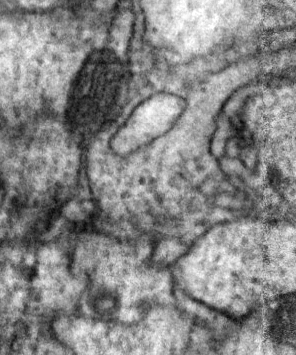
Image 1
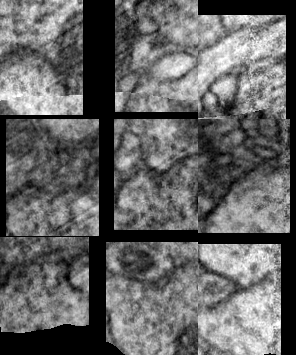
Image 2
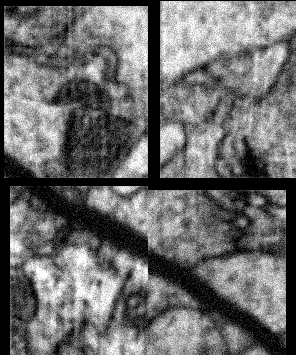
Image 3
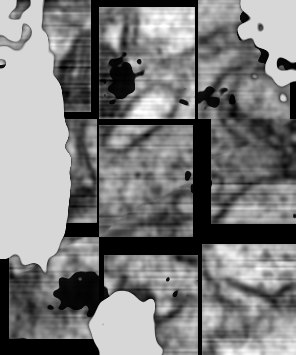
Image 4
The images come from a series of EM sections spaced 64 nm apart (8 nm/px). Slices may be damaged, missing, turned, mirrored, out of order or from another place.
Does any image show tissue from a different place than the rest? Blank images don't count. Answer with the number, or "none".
none

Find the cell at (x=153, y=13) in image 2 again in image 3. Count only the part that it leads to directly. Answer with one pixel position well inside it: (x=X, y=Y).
(x=199, y=76)

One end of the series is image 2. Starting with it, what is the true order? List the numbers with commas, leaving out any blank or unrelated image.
2, 1, 4, 3

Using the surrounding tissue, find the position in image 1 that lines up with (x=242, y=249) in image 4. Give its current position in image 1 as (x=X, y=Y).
(x=211, y=271)

